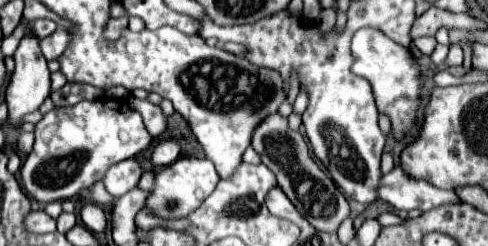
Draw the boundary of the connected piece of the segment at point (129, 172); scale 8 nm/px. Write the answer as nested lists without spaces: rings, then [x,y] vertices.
[[[126,159],[122,163],[110,165],[102,181],[110,195],[122,197],[124,193],[128,193],[138,185],[140,177],[142,177],[142,167],[134,159]]]

